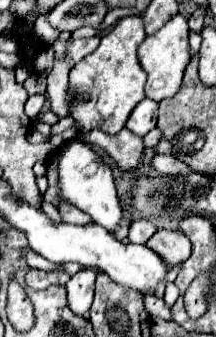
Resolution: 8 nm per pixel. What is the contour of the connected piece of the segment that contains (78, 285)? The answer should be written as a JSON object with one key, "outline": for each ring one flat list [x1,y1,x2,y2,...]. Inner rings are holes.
{"outline":[[81,270,65,284,67,290,67,306,71,306,71,312,77,316,87,318,91,302,93,302,93,284,95,284,95,272,93,270]]}

